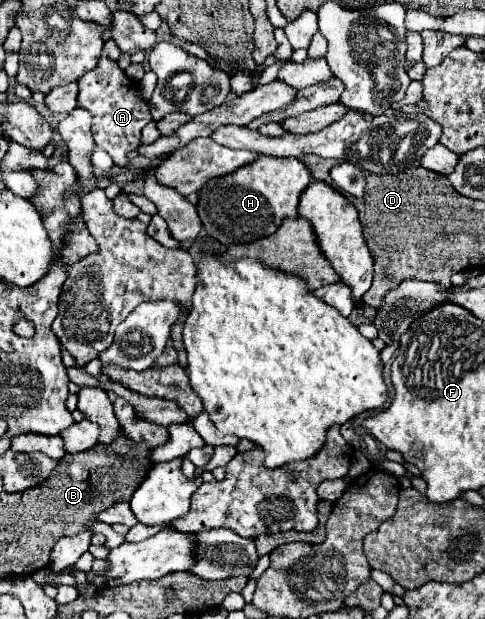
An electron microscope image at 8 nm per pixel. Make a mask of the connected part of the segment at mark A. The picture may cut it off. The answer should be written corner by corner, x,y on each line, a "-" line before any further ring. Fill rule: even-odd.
101,55
97,67
79,79
77,105
93,115
93,139
97,147
105,149
117,167
129,167
129,149
137,149
141,145
142,129
153,121
153,117
149,105
139,97
137,85
125,75
117,61

